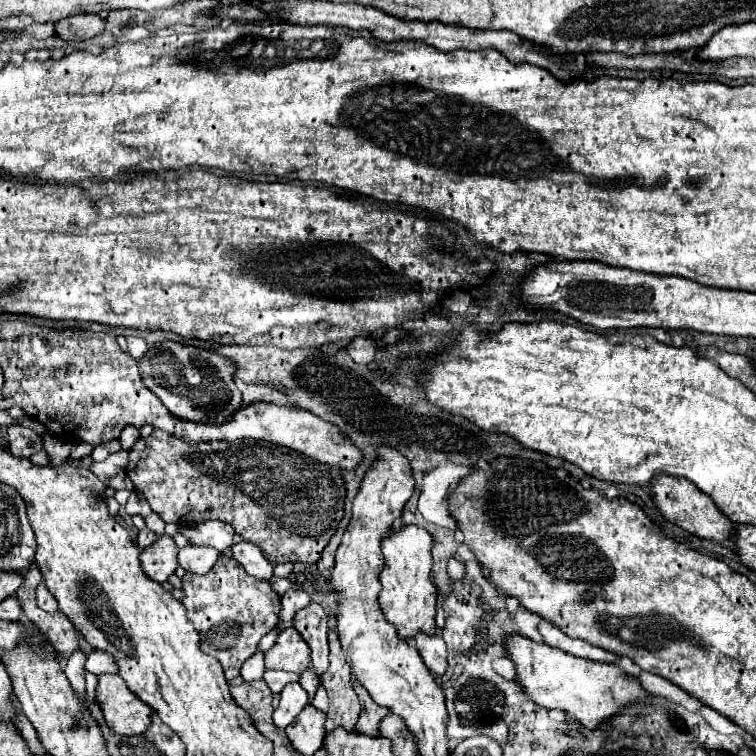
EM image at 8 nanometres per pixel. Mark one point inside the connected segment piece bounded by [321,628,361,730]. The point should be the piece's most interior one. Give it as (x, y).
(344, 708)

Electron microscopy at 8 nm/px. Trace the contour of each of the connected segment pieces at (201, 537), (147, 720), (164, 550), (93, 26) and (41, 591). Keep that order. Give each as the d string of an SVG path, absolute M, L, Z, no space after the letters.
M207 520L207 522L199 522L199 524L185 524L179 528L191 544L199 544L199 546L211 546L219 552L227 550L233 546L233 536L235 530L231 528L231 524L221 522L221 520Z
M119 674L99 676L97 702L107 726L119 736L143 736L151 726L153 708L137 698Z
M161 536L155 544L151 544L141 552L139 560L141 560L143 572L155 582L165 582L179 566L177 552L179 552L179 546L175 544L175 540L171 536Z
M79 14L71 18L63 18L55 24L55 32L63 40L85 40L99 32L103 32L105 20L97 14Z
M43 582L37 586L37 606L43 608L45 612L55 612L57 610L57 602L55 602L53 594L47 590L47 586L43 586Z

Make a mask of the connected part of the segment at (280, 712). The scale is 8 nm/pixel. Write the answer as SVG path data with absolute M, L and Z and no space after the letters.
M299 682L287 684L281 692L281 702L279 702L277 710L273 712L275 726L287 728L287 724L299 714L299 710L303 710L307 706L307 702L309 702L309 696Z

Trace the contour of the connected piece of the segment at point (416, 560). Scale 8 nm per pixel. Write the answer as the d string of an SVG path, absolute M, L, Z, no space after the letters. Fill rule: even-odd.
M401 526L391 528L389 536L383 538L383 556L385 568L379 574L381 592L379 592L379 606L389 624L397 628L399 636L415 636L417 632L435 634L435 604L437 604L437 590L431 580L431 546L433 538L421 526Z

